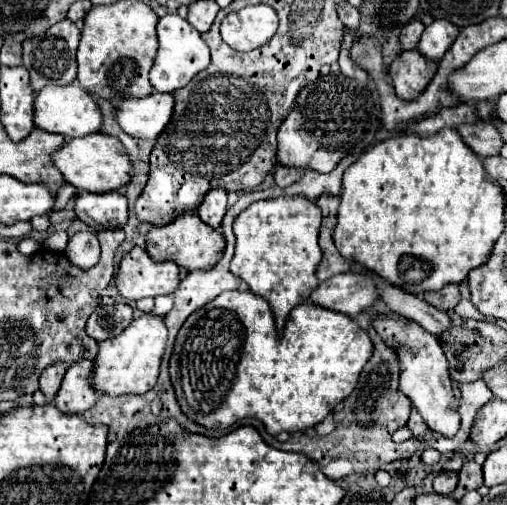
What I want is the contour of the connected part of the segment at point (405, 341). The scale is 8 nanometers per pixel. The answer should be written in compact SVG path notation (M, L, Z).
M375 313L373 327L381 335L381 339L385 339L385 343L395 347L399 357L399 367L401 367L399 389L413 401L417 411L427 421L429 429L445 437L455 435L459 429L459 413L453 409L455 397L451 389L449 367L447 367L445 353L439 345L439 339L435 335L429 335L421 325L405 317L393 317L393 313Z

